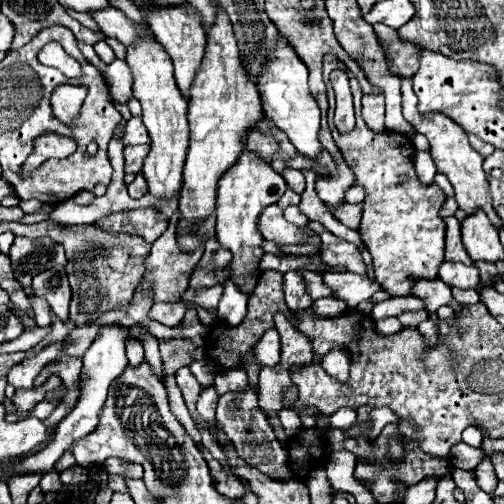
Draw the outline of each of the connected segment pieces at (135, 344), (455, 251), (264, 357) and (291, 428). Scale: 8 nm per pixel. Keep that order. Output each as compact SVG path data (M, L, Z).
M128 340L126 342L126 356L128 356L132 368L140 366L142 360L144 360L144 348L142 348L142 344L138 340Z
M454 216L444 218L444 222L446 222L446 262L462 262L466 266L472 264L460 240L460 222Z
M276 330L264 332L264 336L252 348L254 362L258 366L276 366L280 362L280 336Z
M282 409L278 415L288 438L294 437L302 427L298 412L294 409Z

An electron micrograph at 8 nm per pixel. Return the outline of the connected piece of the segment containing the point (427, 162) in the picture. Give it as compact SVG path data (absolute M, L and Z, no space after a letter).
M416 152L416 158L414 158L414 168L416 168L416 174L418 174L418 180L424 184L424 186L430 186L434 182L434 174L436 174L436 164L432 160L432 156L428 152Z

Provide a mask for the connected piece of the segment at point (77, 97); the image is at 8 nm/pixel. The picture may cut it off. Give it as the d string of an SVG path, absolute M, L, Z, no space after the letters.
M62 84L52 92L52 108L54 108L54 116L66 124L72 126L76 116L80 114L82 102L86 98L87 90L84 86L76 86L76 84Z

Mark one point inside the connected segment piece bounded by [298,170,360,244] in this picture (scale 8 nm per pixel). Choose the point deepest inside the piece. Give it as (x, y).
(311, 205)

